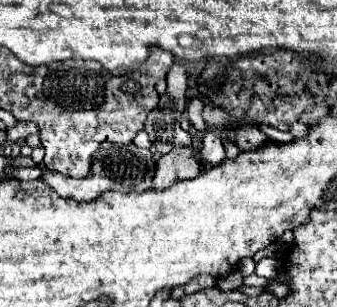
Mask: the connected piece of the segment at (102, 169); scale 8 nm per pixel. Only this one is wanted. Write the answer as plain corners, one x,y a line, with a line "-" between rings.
104,144
100,148
100,158
92,160
90,176
86,178
70,178
62,176
60,172
50,172
48,168
42,168
40,180
54,188
62,198
74,198
90,202
96,196
100,196
106,190
118,190
118,192
144,192
146,188
152,188
154,178
154,156
148,148
138,148
136,144

